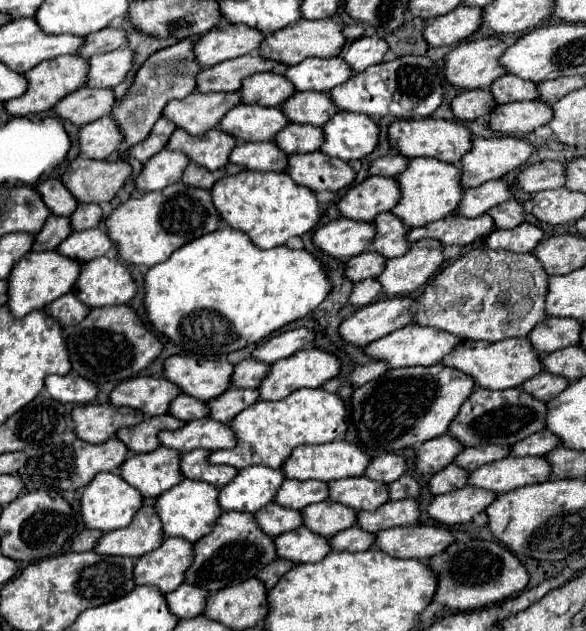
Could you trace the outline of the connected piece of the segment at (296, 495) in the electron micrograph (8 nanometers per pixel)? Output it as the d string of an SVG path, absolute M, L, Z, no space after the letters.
M285 480L275 494L275 504L291 510L303 510L309 504L327 500L327 482L317 482L317 480Z

